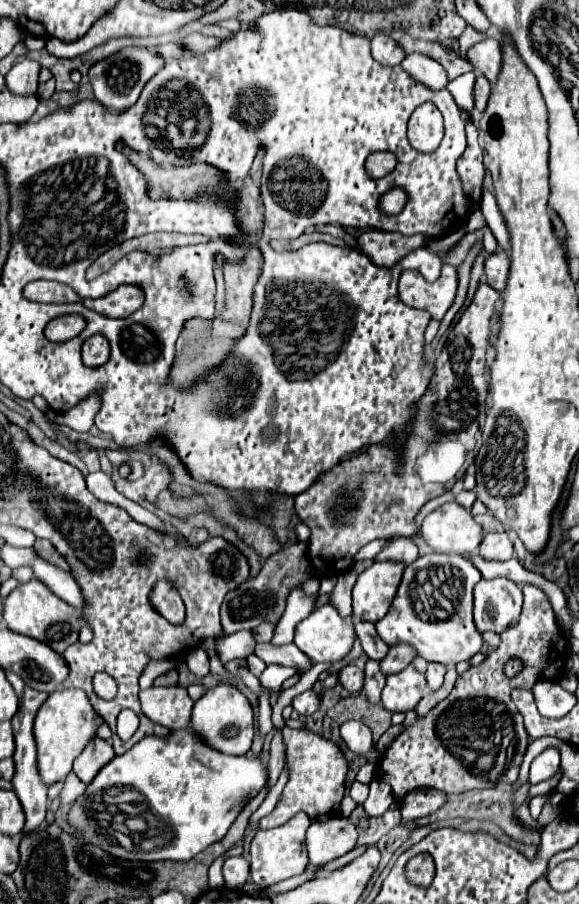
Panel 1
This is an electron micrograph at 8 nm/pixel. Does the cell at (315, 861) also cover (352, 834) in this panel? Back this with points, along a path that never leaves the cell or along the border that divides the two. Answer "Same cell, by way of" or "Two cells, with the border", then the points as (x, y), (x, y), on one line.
Same cell, by way of (333, 848)

